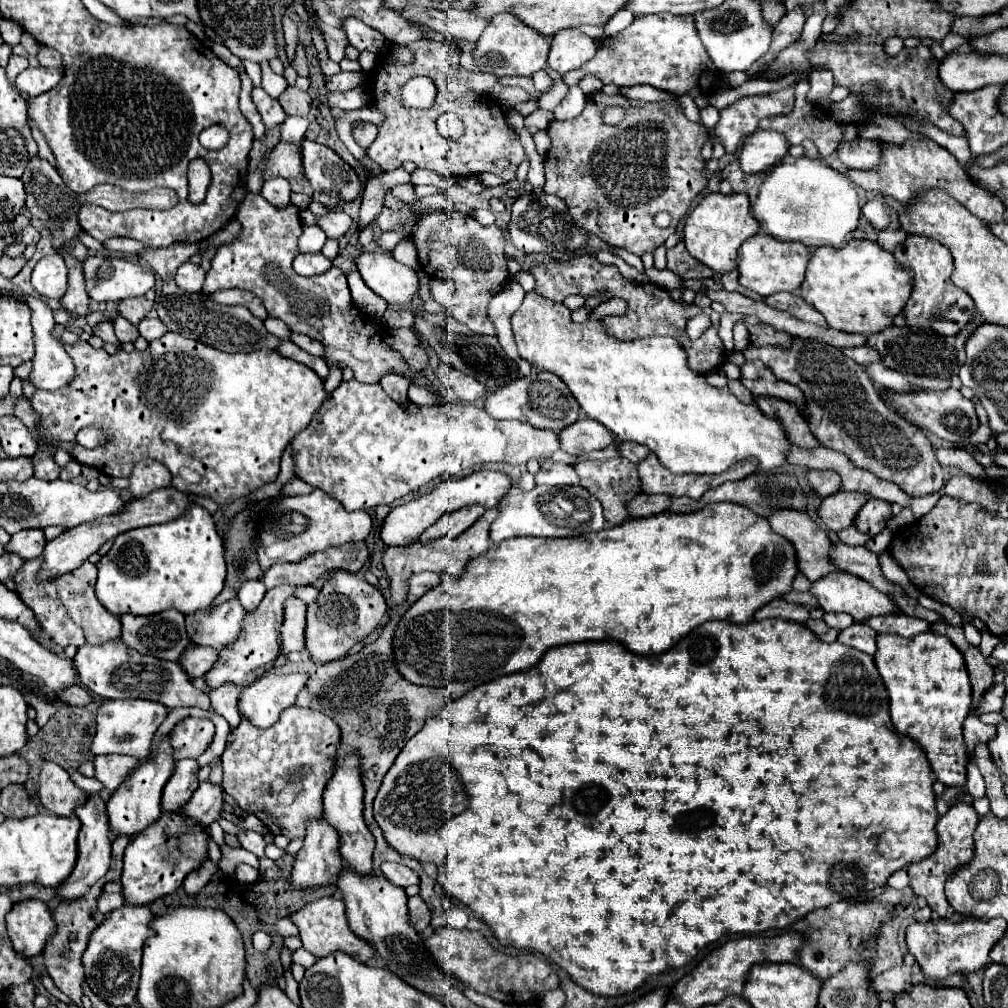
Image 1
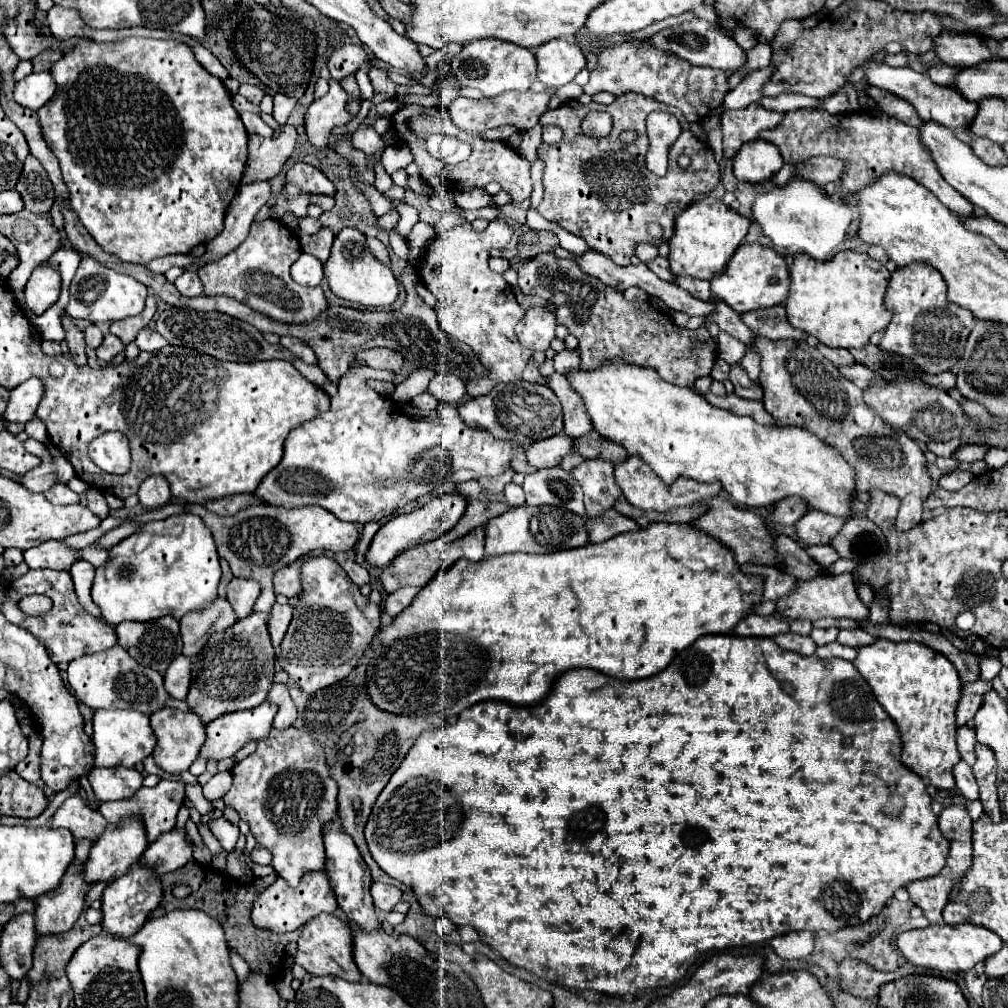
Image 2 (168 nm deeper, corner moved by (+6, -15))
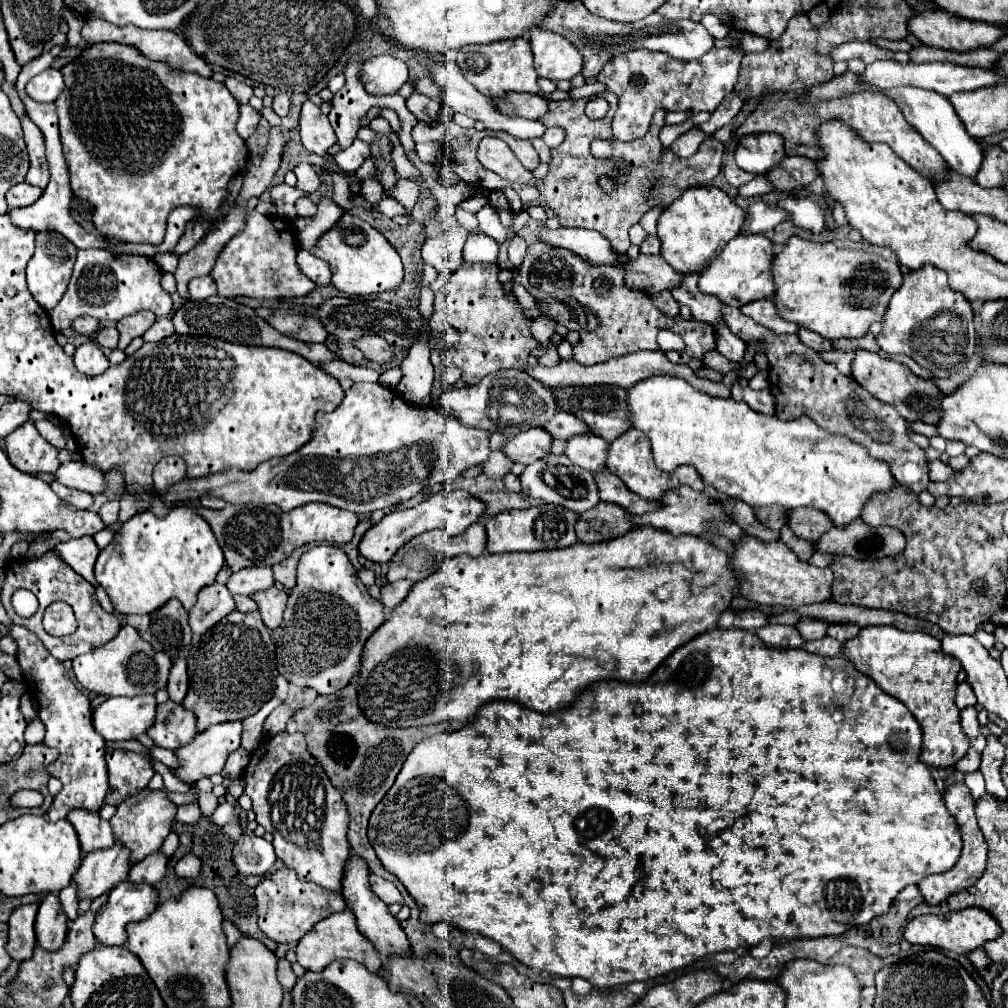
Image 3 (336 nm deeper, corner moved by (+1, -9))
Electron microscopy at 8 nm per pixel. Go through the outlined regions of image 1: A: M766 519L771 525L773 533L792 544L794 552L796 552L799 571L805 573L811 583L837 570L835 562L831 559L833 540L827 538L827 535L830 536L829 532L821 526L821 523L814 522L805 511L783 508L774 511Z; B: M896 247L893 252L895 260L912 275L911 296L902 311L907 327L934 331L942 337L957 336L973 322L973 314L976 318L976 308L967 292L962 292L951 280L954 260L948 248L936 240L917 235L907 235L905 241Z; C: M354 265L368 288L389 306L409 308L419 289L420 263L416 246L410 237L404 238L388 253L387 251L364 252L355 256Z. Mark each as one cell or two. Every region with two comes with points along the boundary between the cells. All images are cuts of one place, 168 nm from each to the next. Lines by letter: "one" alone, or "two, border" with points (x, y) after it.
A: one
B: one
C: two, border (389, 253), (401, 263), (408, 265), (417, 272)

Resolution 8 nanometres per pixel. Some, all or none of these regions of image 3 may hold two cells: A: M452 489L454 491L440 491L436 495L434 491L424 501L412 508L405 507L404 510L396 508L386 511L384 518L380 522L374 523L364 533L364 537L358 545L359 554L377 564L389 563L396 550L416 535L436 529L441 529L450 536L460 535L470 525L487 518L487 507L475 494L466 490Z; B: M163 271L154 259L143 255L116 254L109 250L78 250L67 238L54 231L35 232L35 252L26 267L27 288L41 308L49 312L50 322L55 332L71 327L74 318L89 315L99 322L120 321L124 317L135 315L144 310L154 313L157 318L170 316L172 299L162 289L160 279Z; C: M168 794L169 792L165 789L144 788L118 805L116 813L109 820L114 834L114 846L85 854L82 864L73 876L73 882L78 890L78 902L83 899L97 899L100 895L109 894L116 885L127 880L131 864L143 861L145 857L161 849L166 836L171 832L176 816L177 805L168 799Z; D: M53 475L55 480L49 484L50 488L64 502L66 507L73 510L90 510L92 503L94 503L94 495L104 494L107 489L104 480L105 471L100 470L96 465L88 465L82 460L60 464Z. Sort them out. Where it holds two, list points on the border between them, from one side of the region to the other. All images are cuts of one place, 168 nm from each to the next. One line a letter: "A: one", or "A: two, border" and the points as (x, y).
A: one
B: two, border (78, 250), (63, 295), (48, 311)
C: two, border (115, 843), (119, 842), (127, 849), (131, 863)
D: two, border (54, 480), (70, 488), (84, 490), (93, 495)

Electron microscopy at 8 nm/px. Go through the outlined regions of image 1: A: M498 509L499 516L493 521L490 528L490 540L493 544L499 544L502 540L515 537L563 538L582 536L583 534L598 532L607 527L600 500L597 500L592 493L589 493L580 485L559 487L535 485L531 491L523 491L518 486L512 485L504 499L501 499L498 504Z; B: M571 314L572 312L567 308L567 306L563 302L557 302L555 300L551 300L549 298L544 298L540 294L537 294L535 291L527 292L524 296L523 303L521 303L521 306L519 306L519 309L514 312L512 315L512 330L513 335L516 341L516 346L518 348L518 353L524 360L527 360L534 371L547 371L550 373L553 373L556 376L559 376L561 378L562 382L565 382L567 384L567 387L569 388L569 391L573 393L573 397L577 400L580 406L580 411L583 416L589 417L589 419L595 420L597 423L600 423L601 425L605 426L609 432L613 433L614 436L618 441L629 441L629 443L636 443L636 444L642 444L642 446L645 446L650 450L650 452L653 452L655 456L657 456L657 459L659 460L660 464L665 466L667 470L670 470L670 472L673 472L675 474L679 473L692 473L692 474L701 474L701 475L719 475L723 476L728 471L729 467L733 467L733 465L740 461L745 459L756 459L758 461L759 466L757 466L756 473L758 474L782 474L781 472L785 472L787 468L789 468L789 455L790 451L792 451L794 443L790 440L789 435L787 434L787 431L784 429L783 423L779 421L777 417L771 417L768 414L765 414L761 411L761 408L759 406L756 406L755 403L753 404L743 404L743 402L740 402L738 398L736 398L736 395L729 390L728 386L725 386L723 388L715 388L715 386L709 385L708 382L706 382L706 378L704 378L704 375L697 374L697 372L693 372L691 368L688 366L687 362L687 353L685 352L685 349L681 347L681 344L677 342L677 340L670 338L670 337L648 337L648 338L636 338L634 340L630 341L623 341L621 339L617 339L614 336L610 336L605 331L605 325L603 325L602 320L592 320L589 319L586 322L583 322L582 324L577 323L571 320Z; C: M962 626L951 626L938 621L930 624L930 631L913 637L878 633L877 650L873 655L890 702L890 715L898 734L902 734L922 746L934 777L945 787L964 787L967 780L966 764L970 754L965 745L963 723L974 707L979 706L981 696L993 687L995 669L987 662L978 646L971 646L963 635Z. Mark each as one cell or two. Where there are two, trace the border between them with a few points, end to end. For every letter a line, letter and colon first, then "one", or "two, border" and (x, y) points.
A: one
B: one
C: two, border (930, 631), (945, 635), (960, 651), (968, 676), (971, 705), (973, 707)

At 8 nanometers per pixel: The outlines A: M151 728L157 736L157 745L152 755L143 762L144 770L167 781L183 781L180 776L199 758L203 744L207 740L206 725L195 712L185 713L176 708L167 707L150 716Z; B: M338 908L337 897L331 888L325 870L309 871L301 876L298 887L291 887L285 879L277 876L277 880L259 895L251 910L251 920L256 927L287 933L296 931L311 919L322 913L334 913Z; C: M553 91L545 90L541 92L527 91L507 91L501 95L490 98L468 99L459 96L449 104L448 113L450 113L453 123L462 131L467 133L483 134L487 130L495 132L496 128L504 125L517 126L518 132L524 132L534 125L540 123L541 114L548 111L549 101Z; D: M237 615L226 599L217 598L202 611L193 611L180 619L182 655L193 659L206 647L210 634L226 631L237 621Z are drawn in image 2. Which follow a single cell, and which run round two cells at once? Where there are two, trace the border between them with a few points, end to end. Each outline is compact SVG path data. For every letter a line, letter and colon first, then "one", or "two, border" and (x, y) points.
A: two, border (152, 754), (154, 762), (161, 769), (169, 774), (177, 774), (179, 776)
B: one
C: one
D: one

